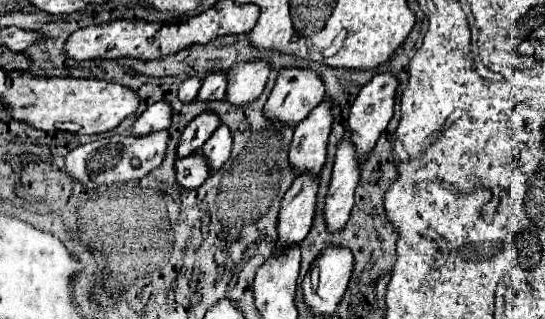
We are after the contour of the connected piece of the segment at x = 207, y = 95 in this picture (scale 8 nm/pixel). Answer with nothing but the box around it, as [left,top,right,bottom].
[196,73,226,101]

